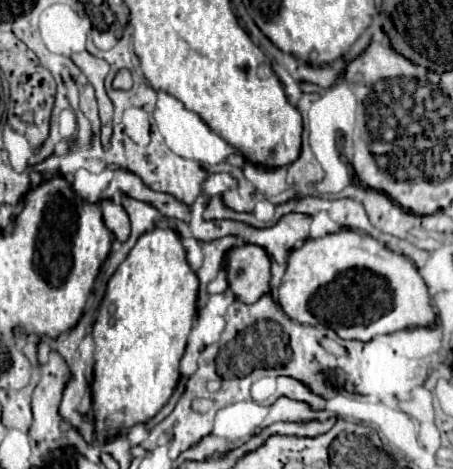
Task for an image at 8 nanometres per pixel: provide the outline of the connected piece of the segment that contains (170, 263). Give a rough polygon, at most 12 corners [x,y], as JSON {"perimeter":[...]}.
{"perimeter":[[144,233],[92,329],[94,437],[152,419],[180,379],[198,277]]}

